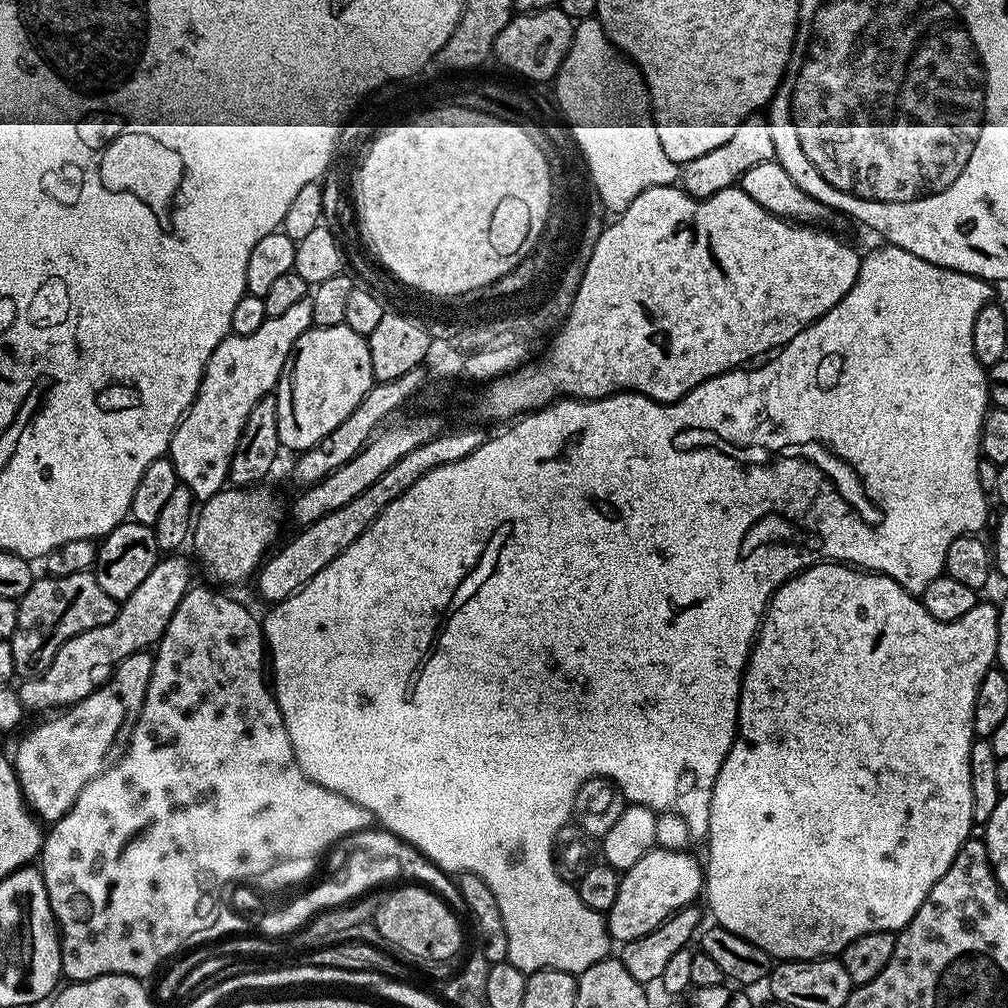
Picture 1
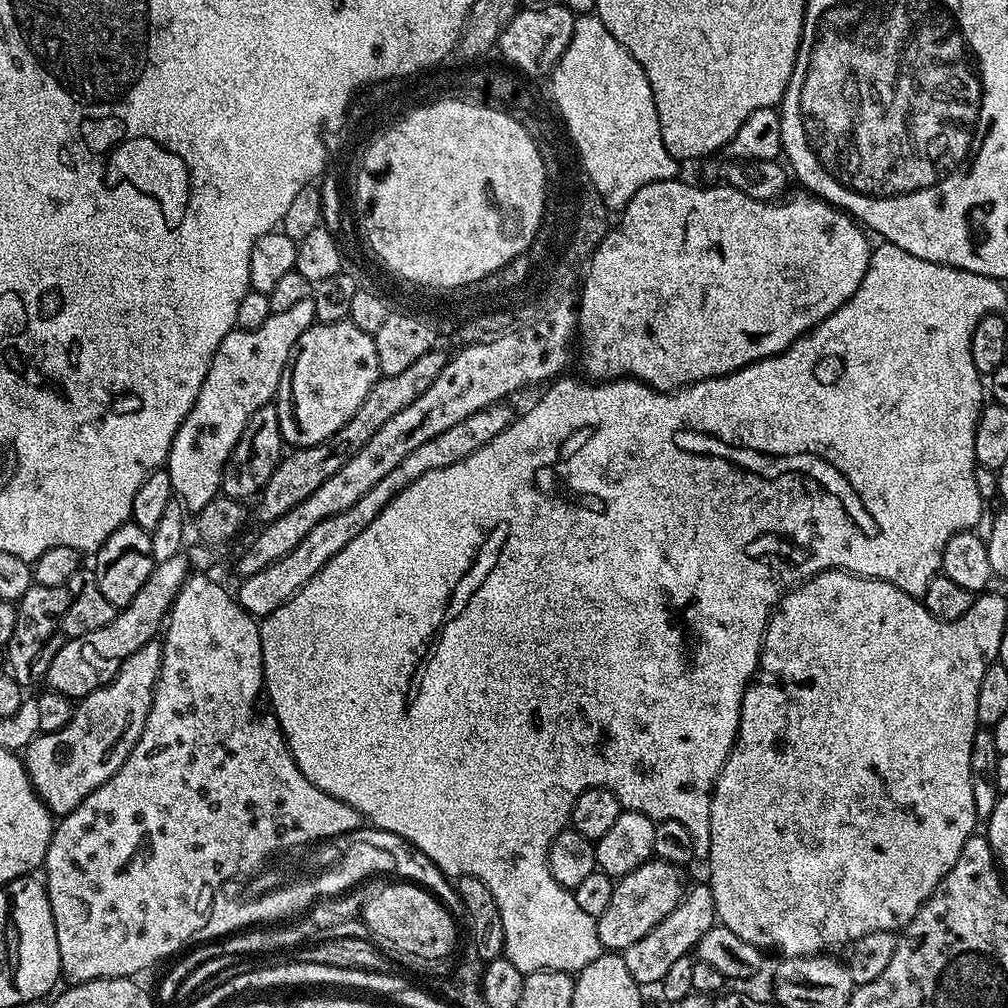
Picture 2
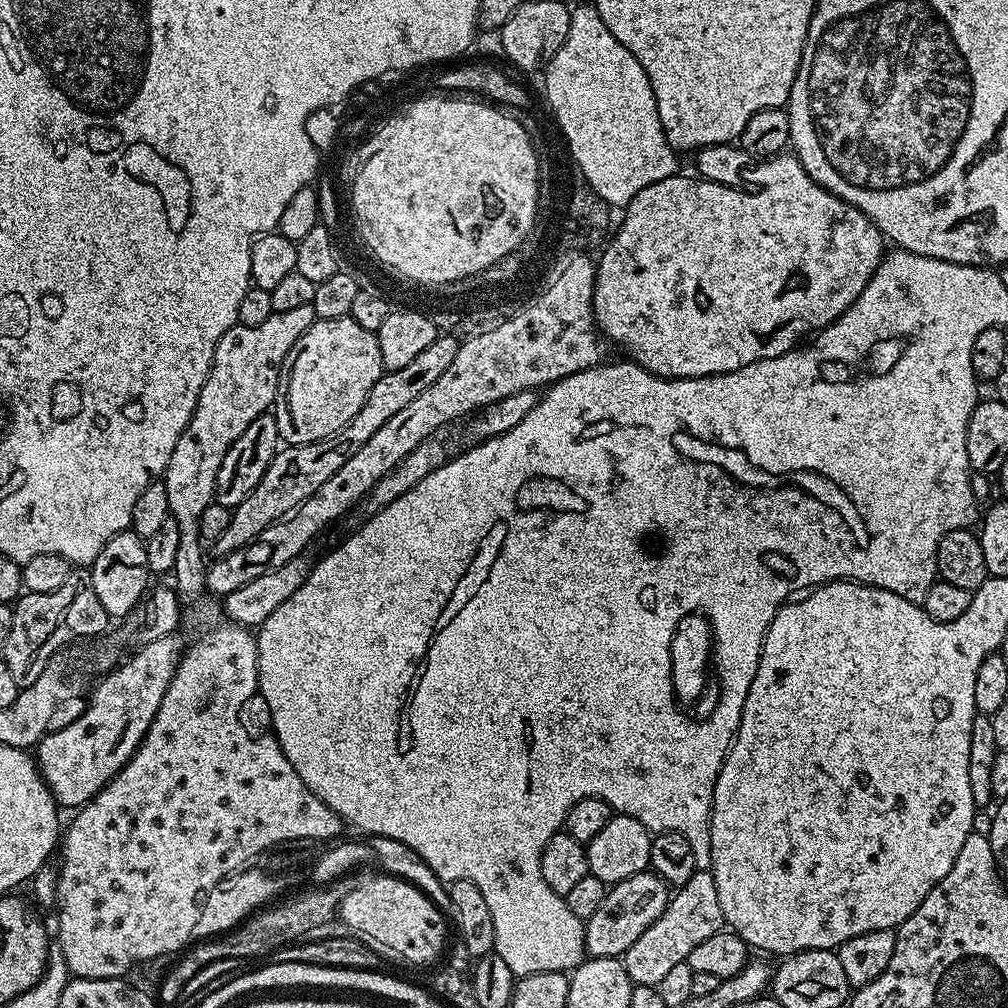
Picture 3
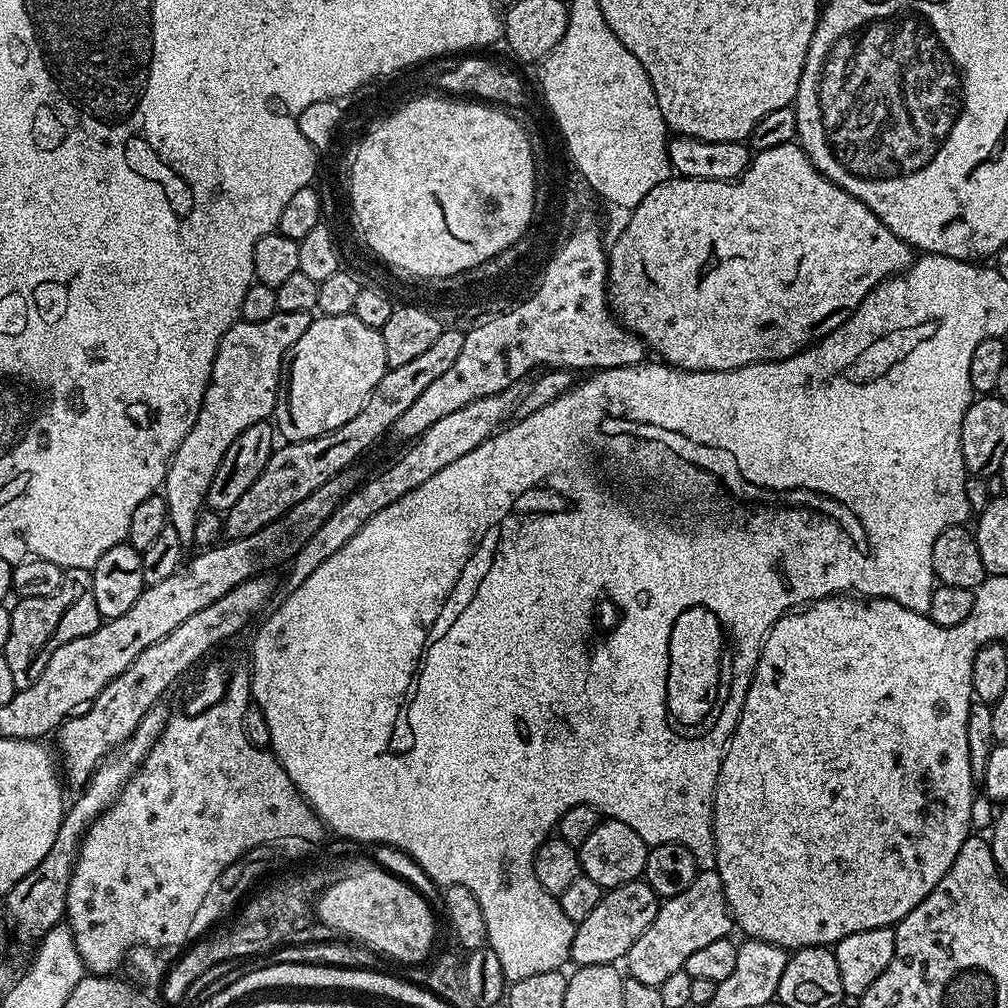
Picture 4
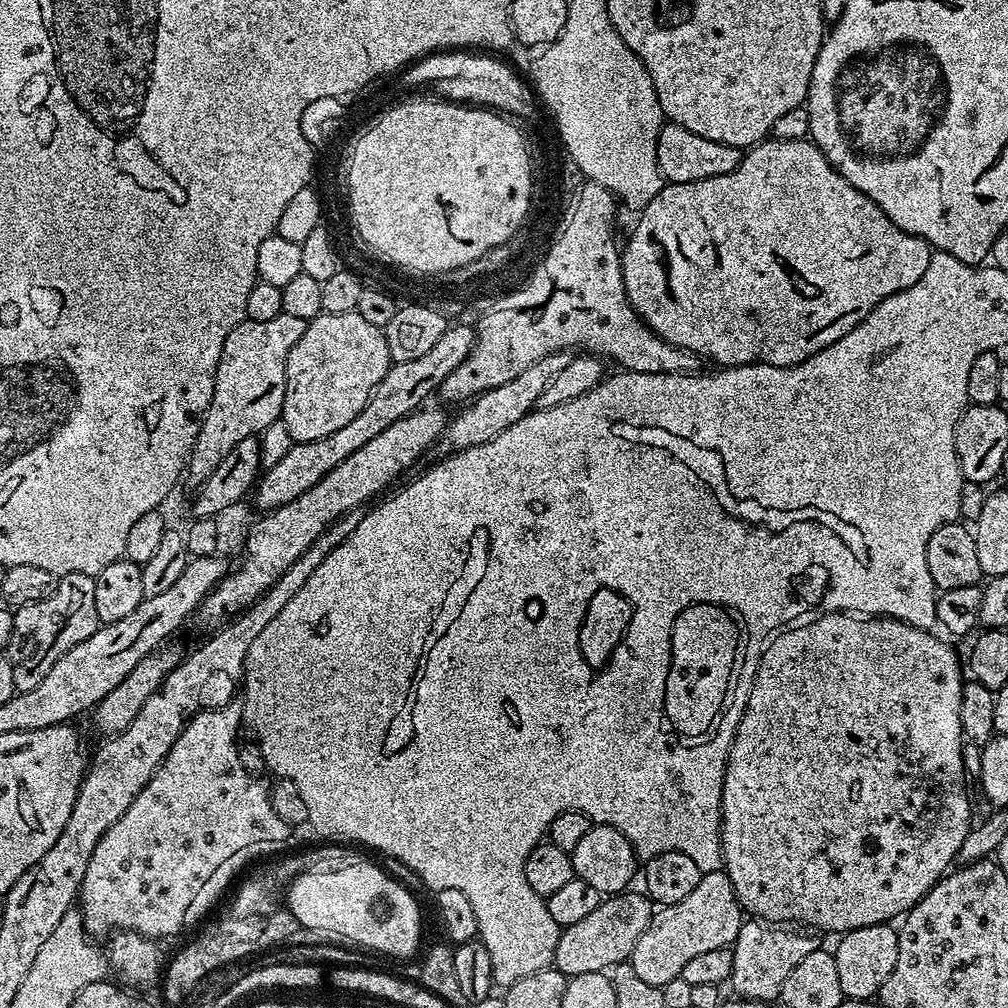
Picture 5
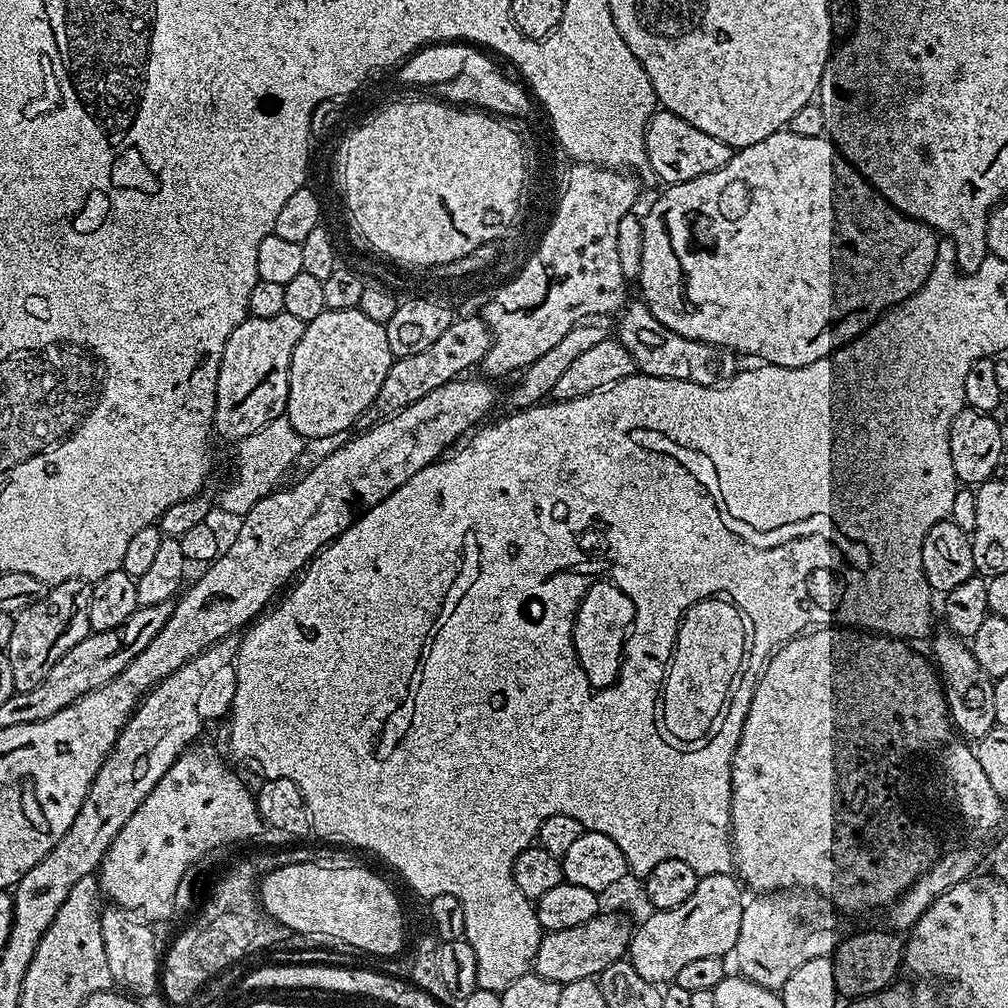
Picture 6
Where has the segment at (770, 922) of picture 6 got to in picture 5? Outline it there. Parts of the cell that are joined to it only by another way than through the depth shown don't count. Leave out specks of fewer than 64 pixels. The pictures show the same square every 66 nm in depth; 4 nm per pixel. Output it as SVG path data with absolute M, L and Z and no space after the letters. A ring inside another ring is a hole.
M748 918L741 923L738 938L731 945L734 954L734 970L730 988L737 997L745 1000L763 1000L774 1002L780 1000L780 991L790 978L790 970L806 958L806 954L817 951L817 937L804 930L797 930L792 926L777 926L772 922L765 922L759 918ZM805 932L805 933L804 933Z

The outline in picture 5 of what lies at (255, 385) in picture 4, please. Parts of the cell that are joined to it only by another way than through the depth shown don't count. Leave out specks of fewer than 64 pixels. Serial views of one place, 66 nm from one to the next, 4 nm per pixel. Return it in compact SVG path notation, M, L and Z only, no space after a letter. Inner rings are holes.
M280 312L278 318L266 322L245 319L226 338L222 358L216 367L214 394L210 406L200 420L200 429L188 453L186 480L199 486L214 470L218 462L242 442L242 438L259 437L264 429L280 420L282 402L286 394L286 362L290 350L302 338L308 321Z

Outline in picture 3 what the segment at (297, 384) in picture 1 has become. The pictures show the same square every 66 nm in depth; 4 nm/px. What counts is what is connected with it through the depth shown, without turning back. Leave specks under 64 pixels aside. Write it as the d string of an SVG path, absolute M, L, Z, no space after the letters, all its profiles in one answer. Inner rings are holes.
M352 317L315 320L310 330L303 332L290 346L290 354L286 354L284 365L280 368L280 381L276 387L274 415L280 431L280 440L285 445L309 444L318 442L346 426L358 410L362 410L362 402L366 402L366 394L370 394L370 386L378 382L386 369L382 362L382 350L378 350L378 338L375 332L364 330Z

